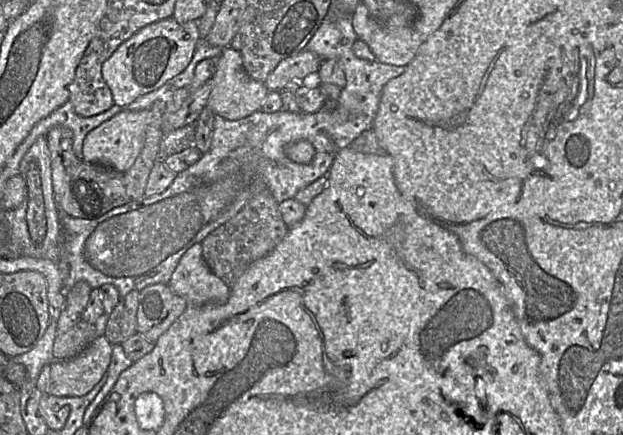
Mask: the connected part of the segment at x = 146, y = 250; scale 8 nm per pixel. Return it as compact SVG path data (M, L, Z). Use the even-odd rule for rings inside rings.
M326 16L303 49L313 52L322 61L336 60L344 70L346 85L341 89L336 108L328 110L323 106L315 113L292 113L281 110L264 113L259 110L240 120L228 120L215 114L210 149L203 153L195 164L177 173L172 184L162 193L138 201L129 201L94 219L63 215L59 210L62 256L56 264L62 274L62 292L65 294L79 281L87 282L91 289L112 284L117 288L119 297L124 297L132 290L141 291L149 285L168 284L181 256L192 245L201 243L209 233L233 218L252 196L253 185L256 182L264 182L275 200L280 203L293 199L299 190L325 176L337 151L349 147L361 133L372 129L383 87L389 80L400 76L406 70L405 66L358 58L352 49L357 39L352 16L337 19ZM299 140L309 141L315 148L315 156L309 164L296 163L285 154L285 148Z

